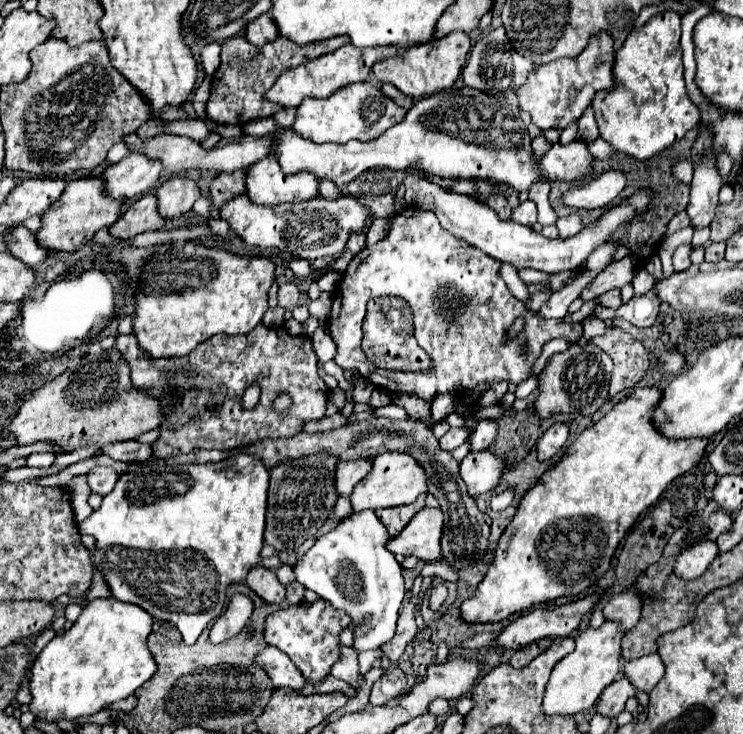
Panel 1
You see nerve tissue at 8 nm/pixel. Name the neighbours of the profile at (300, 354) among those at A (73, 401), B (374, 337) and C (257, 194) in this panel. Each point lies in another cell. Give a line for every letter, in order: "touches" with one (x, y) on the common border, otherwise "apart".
A: touches (142, 389)
B: apart
C: apart

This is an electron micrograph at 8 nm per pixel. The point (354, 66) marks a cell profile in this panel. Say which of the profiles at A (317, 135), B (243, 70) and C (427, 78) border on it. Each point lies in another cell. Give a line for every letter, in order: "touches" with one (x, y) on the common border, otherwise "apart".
A: touches (332, 94)
B: touches (293, 67)
C: touches (383, 60)

